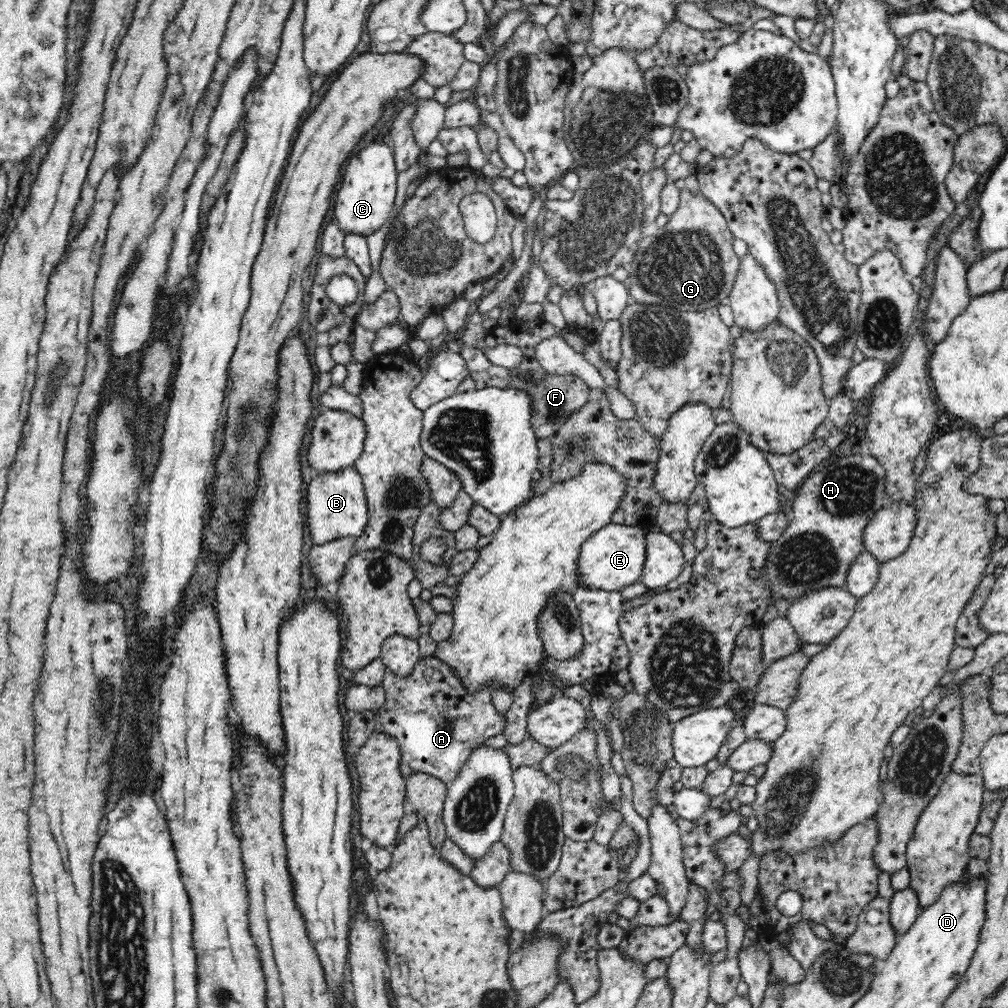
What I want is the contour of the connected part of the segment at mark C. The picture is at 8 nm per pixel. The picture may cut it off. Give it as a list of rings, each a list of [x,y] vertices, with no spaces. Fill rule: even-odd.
[[[385,143],[366,144],[348,160],[340,188],[334,200],[334,219],[346,235],[368,237],[387,222],[395,210],[397,170],[391,146]]]

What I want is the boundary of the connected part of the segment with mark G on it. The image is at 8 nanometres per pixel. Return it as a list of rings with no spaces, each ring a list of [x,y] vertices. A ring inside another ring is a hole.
[[[684,188],[679,192],[679,208],[669,218],[670,221],[658,227],[652,236],[639,240],[638,254],[628,264],[630,276],[627,283],[634,303],[662,305],[682,312],[700,312],[725,304],[737,278],[740,258],[734,253],[734,236],[730,233],[724,215],[699,189],[693,195]]]

